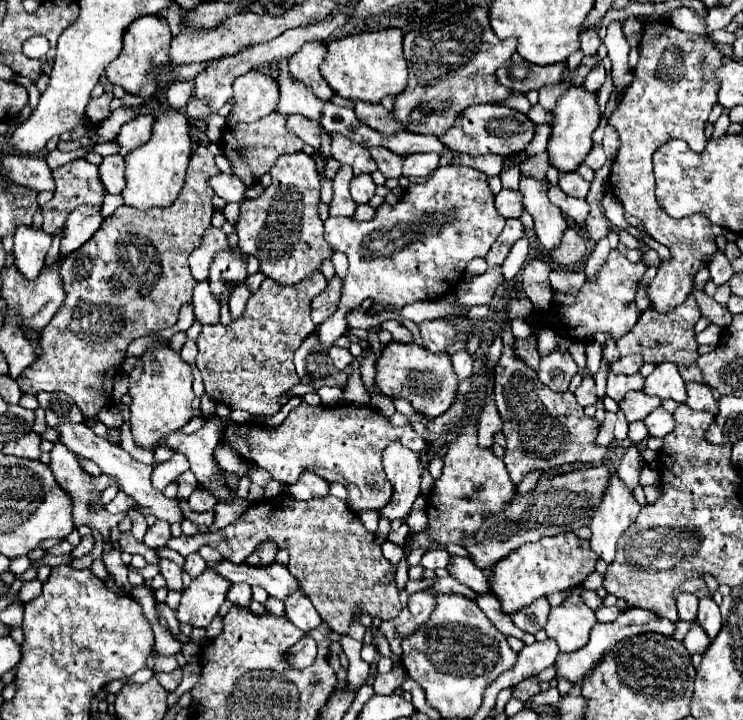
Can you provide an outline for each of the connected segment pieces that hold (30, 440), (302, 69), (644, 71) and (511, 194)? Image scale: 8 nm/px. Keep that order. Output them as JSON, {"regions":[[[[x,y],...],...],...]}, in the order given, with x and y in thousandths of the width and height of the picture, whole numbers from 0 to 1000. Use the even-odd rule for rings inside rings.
{"regions":[[[[40,599],[38,604],[32,604],[30,610],[24,613],[16,613],[16,615],[8,615],[5,618],[5,629],[8,632],[19,632],[19,635],[32,635],[32,638],[54,638],[57,626],[54,626],[54,601],[48,599]]],[[[420,57],[412,65],[406,65],[398,76],[388,82],[390,104],[412,118],[431,140],[444,140],[450,126],[436,115],[436,107],[431,104],[431,88],[436,85],[439,63],[433,57]]],[[[869,29],[861,54],[861,82],[853,96],[853,110],[840,124],[832,149],[818,165],[837,196],[818,249],[821,263],[840,285],[840,293],[864,304],[869,324],[904,349],[904,360],[886,371],[886,382],[872,396],[872,413],[878,418],[878,426],[883,426],[886,432],[899,432],[915,424],[929,410],[931,388],[964,349],[964,335],[956,318],[958,310],[950,299],[937,296],[904,304],[894,293],[894,288],[888,288],[883,276],[878,215],[902,193],[921,193],[931,210],[948,210],[953,199],[948,188],[953,160],[966,143],[961,104],[974,90],[972,82],[974,76],[953,49],[923,46],[891,29]],[[950,93],[958,101],[956,113],[945,107],[945,99]]],[[[676,263],[670,271],[668,271],[668,290],[676,301],[700,301],[703,299],[703,271],[700,265],[681,265]]]]}

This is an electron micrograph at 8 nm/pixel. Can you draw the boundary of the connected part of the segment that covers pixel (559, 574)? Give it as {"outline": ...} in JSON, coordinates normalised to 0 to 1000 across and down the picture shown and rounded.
{"outline":[[[773,738],[754,740],[746,746],[732,746],[721,754],[708,754],[689,765],[684,776],[676,776],[665,788],[665,804],[659,807],[662,824],[673,832],[676,849],[684,854],[700,849],[703,843],[713,840],[716,835],[735,829],[746,821],[762,821],[778,815],[794,796],[799,796],[805,774],[794,763],[789,749],[781,749]]]}

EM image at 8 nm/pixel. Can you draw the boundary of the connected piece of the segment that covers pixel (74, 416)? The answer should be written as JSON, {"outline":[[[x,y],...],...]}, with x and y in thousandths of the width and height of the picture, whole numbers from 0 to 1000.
{"outline":[[[51,546],[48,554],[54,565],[62,571],[65,593],[75,593],[81,588],[110,588],[113,585],[100,554],[86,546]]]}

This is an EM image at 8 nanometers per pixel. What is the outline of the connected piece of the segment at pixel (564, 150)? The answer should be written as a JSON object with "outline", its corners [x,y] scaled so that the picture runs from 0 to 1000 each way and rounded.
{"outline":[[[770,121],[767,126],[762,126],[746,149],[743,188],[738,196],[740,229],[748,232],[754,240],[775,238],[778,229],[797,210],[797,185],[802,182],[805,168],[808,168],[808,157],[805,157],[805,146],[802,146],[802,129],[791,129],[781,121]]]}

